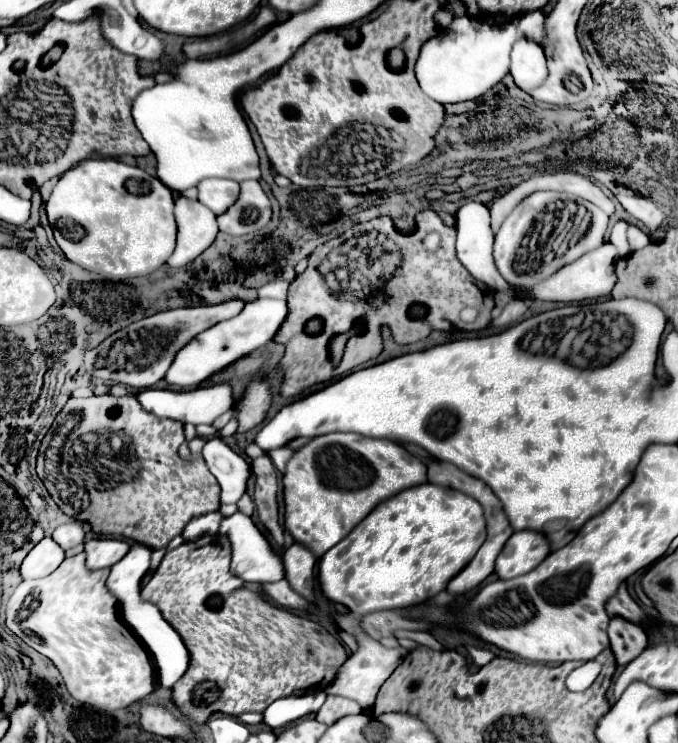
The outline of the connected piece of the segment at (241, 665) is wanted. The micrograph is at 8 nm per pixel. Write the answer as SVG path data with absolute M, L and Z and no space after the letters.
M223 537L183 543L163 557L151 581L141 591L141 597L161 611L163 619L181 635L185 647L189 647L189 671L173 685L173 703L197 725L207 723L217 711L233 717L245 711L263 713L273 701L289 697L295 691L317 687L321 681L323 687L327 687L347 661L345 647L325 627L275 607L257 593L245 589L243 581L229 573L229 561L231 545Z

